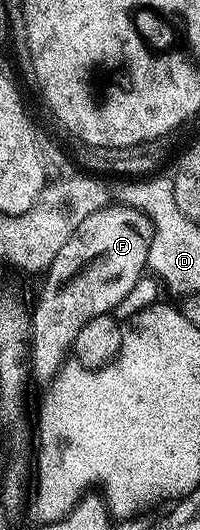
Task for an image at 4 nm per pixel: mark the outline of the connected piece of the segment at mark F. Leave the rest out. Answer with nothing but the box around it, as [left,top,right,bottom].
[30,203,154,377]

